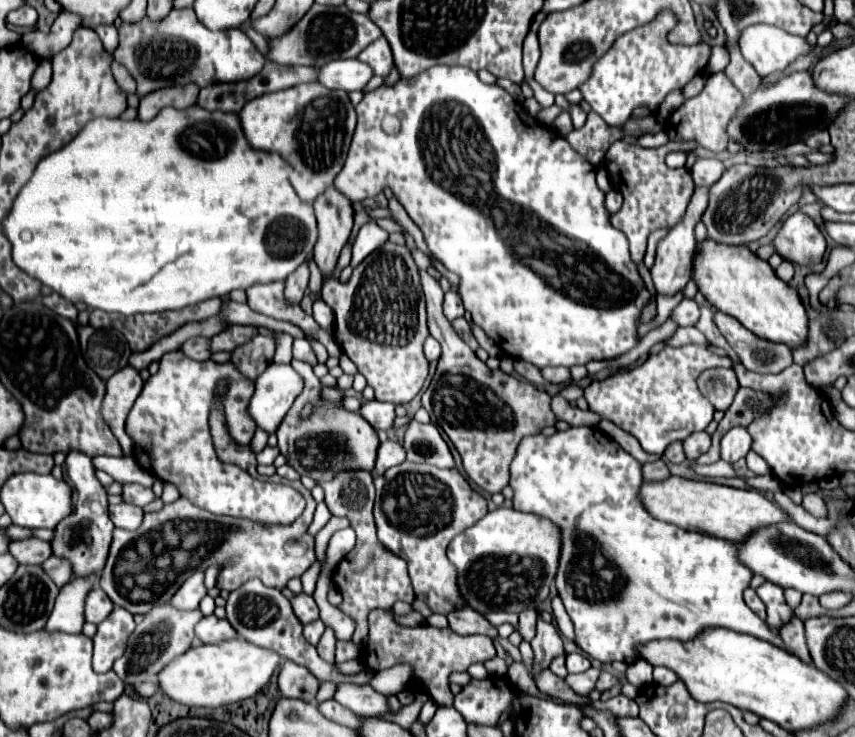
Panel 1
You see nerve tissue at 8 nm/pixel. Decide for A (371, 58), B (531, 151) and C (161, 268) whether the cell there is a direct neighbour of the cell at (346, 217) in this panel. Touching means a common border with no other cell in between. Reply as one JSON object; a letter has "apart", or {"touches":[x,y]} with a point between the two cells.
{"A":"apart","B":{"touches":[343,194]},"C":{"touches":[316,229]}}

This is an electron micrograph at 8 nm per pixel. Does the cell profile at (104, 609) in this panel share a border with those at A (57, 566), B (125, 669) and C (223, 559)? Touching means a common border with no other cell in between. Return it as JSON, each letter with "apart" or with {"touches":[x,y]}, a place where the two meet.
{"A":"apart","B":"apart","C":{"touches":[106,594]}}

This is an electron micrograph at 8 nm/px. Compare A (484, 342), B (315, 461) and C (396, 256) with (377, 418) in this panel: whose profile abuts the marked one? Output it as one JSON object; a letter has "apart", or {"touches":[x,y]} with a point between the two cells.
{"A":"apart","B":{"touches":[367,422]},"C":{"touches":[384,401]}}

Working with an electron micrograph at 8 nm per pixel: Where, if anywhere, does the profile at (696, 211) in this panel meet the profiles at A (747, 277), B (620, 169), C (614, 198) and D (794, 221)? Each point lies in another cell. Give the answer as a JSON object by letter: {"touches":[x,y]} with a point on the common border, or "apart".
{"A":{"touches":[691,262]},"B":{"touches":[685,208]},"C":"apart","D":"apart"}

